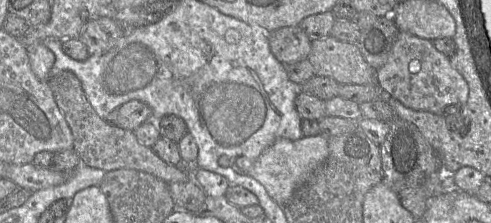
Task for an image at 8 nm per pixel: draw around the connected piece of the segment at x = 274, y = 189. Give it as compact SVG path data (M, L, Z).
M323 135L302 137L298 140L277 139L252 164L248 175L261 183L268 195L281 207L292 197L295 190L327 159L328 138Z

